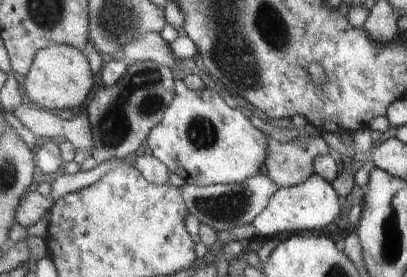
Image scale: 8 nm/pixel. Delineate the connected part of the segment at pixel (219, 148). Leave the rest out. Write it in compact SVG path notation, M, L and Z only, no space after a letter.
M177 80L172 105L166 110L164 120L152 129L145 147L167 164L174 174L184 176L186 183L209 187L235 185L256 176L268 158L268 143L269 137L250 122L243 109L228 106L216 86L193 91L183 81Z

